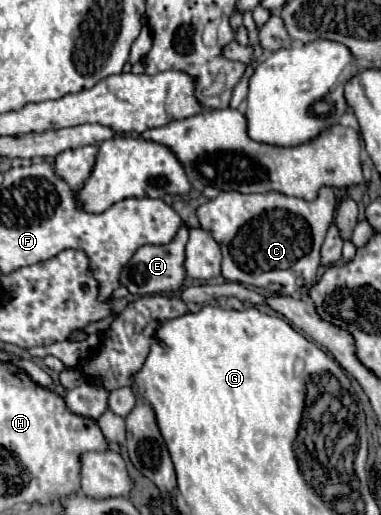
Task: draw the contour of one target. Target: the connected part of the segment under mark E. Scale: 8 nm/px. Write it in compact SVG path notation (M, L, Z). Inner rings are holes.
M182 223L178 233L174 235L172 243L168 243L168 245L144 245L134 253L134 257L122 269L122 275L120 275L120 281L128 287L128 291L132 295L142 297L142 295L152 295L152 293L170 293L170 291L178 291L182 287L184 277L186 277L184 247L188 241L188 231L190 231L190 227L186 223Z

